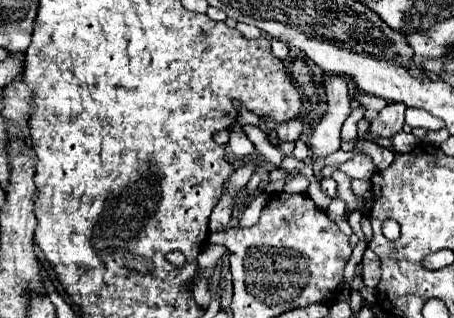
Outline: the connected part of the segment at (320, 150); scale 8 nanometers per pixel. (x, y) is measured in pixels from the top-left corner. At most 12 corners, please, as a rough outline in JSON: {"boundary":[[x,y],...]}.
{"boundary":[[325,78],[327,108],[307,144],[317,158],[341,148],[347,84]]}

